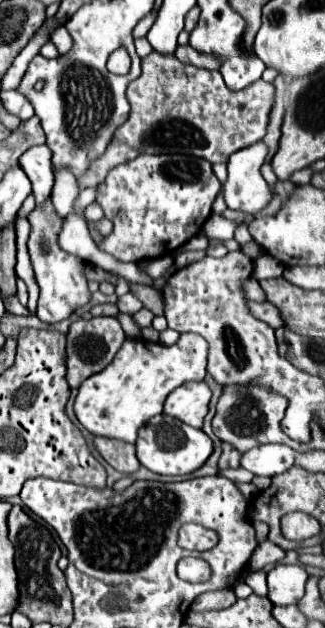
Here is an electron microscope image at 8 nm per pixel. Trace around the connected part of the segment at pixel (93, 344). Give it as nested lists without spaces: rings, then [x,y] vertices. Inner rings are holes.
[[[93,317],[93,319],[79,319],[73,321],[67,333],[67,383],[71,389],[77,389],[87,377],[95,375],[97,371],[105,369],[115,353],[125,343],[125,333],[117,317]]]

